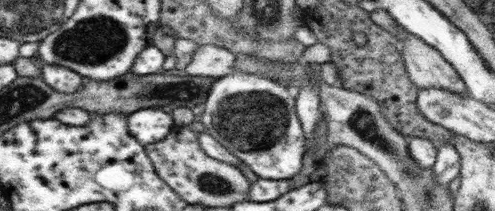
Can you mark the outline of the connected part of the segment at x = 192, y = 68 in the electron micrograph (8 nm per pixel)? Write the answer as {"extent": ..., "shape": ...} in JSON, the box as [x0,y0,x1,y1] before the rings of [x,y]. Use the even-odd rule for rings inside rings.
{"extent":[182,44,237,78],"shape":[[[200,44],[182,73],[213,78],[230,75],[237,71],[235,69],[236,58],[236,54],[222,47]]]}

